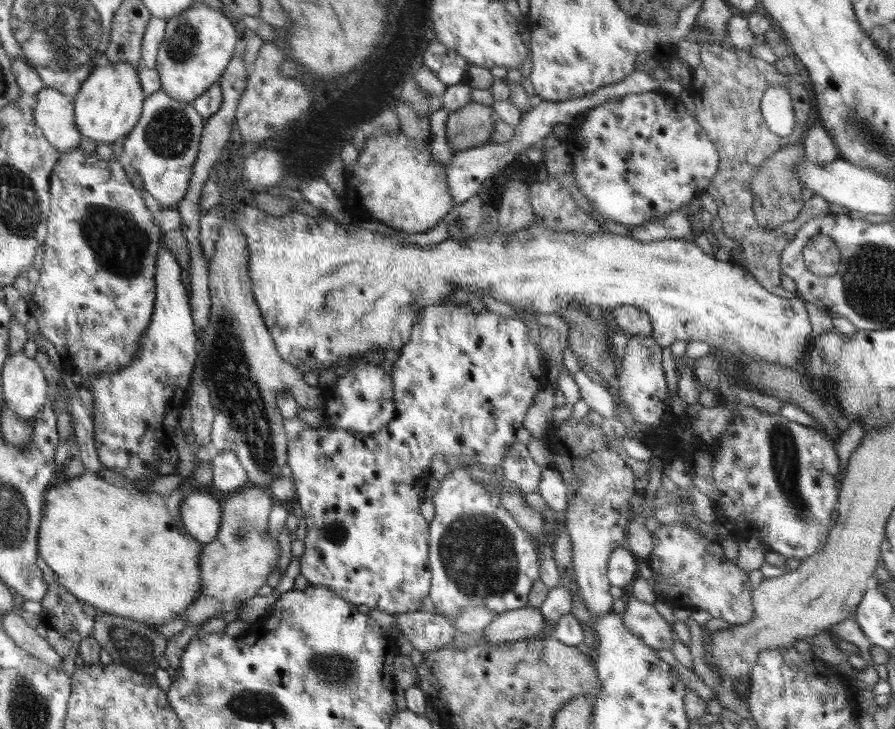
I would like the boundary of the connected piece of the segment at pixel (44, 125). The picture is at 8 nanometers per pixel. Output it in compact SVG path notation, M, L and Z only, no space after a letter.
M44 86L35 97L38 102L32 110L46 140L59 151L78 148L81 135L74 122L73 97L48 86Z

